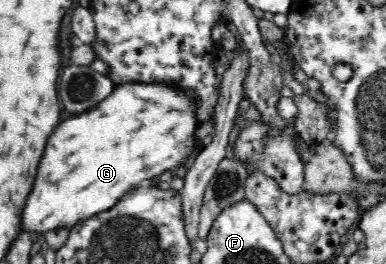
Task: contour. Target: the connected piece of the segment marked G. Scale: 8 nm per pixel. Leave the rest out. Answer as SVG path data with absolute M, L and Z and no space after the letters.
M132 83L117 86L111 95L97 103L91 111L59 123L45 145L45 155L39 161L33 189L21 211L23 233L35 232L44 236L48 232L72 228L84 219L108 211L128 192L159 176L165 169L176 172L179 165L195 148L193 131L197 129L193 116L195 100L187 92L165 84Z

